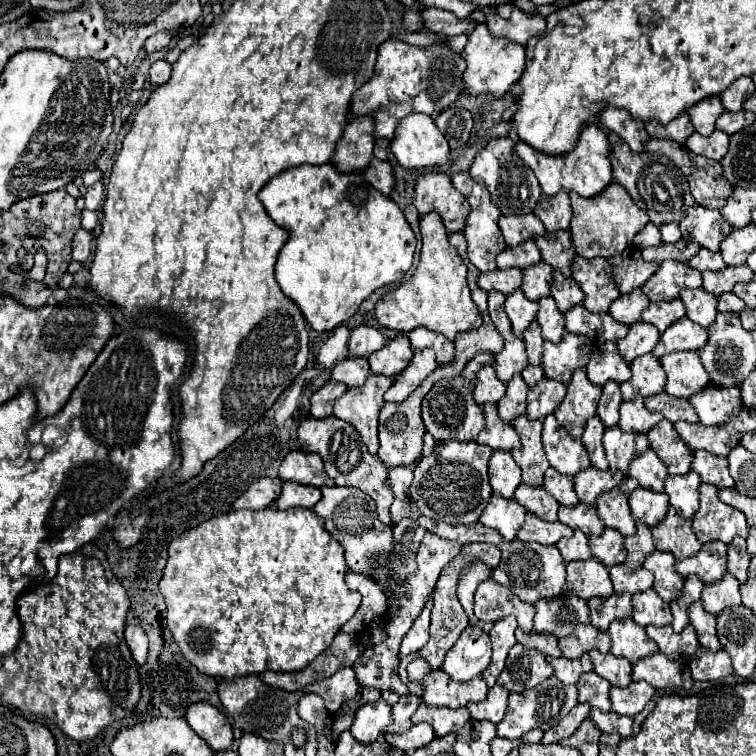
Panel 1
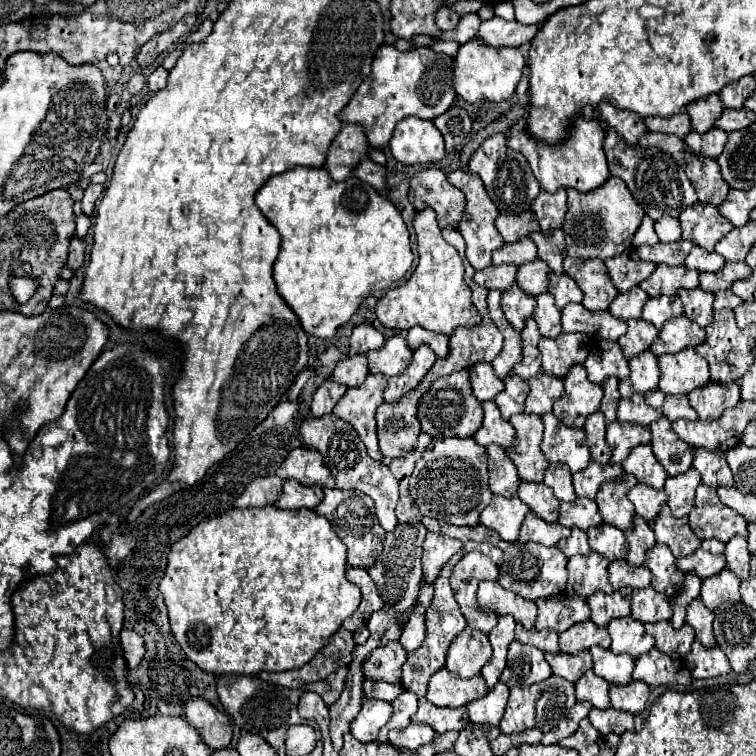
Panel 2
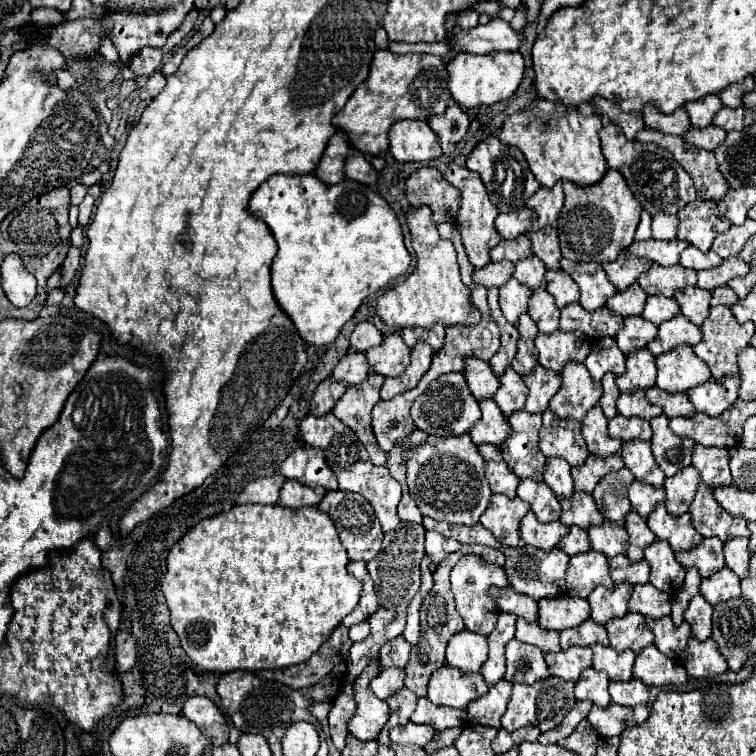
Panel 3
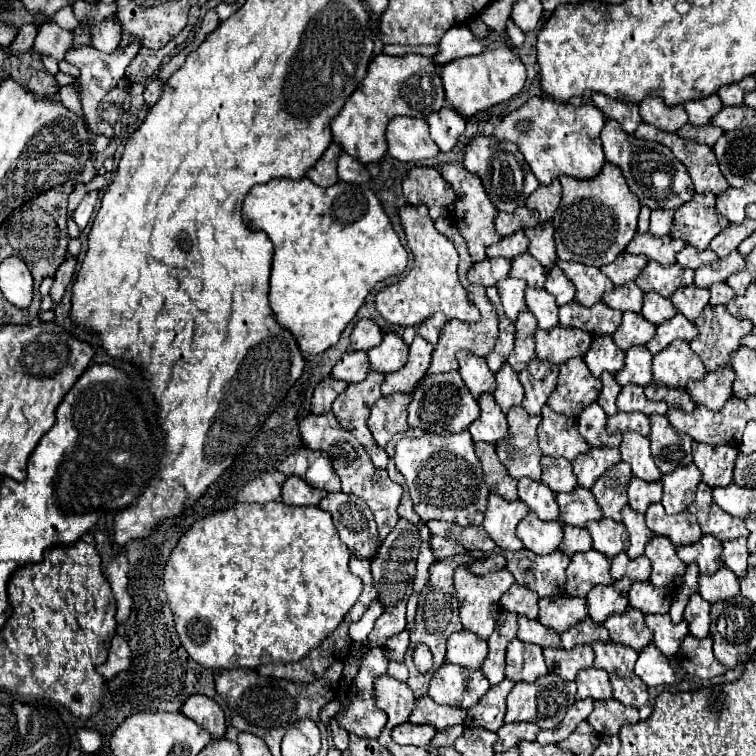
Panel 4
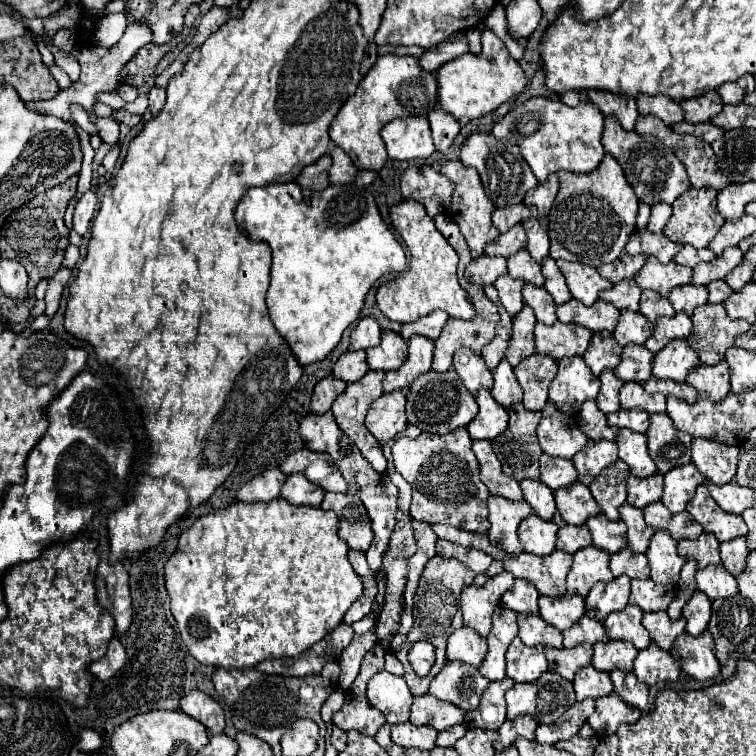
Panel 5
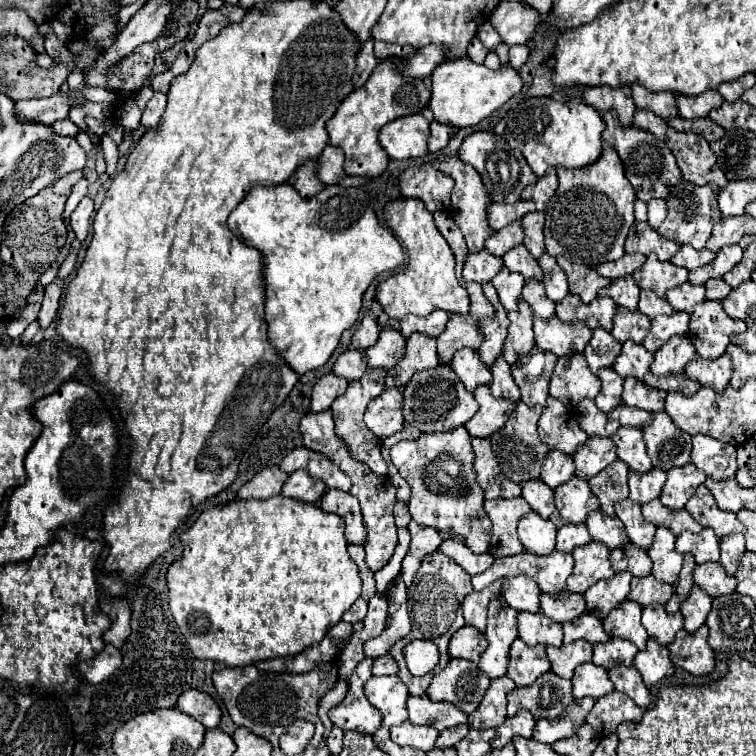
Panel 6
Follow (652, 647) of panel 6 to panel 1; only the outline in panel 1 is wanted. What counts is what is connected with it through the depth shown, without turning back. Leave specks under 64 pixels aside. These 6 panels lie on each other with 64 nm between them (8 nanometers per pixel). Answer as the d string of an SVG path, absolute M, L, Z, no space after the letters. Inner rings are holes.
M652 654L634 664L632 680L646 680L652 688L692 688L692 676L688 672L688 664L680 664L670 660L664 654Z

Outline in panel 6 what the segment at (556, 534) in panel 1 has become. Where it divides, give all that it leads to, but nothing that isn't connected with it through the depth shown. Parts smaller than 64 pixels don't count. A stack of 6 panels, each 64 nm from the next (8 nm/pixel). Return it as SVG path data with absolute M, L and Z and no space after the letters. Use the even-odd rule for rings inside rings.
M528 512L518 522L518 538L526 552L544 556L554 550L556 526L552 520L546 520L536 512Z

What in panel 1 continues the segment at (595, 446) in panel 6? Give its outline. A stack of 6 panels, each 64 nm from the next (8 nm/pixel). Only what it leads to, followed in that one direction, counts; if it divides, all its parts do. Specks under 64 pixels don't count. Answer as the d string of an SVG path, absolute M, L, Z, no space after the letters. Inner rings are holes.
M588 466L584 472L578 472L574 476L574 490L580 502L594 504L596 496L612 490L620 480L622 480L622 472L610 472L610 470L602 472L594 466Z

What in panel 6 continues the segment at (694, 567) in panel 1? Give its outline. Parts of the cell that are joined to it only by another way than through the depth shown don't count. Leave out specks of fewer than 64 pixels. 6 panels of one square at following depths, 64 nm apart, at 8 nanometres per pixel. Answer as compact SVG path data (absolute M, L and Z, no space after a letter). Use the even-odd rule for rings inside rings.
M704 528L698 534L682 532L676 538L676 550L680 554L690 552L698 564L718 562L718 556L720 556L720 552L718 552L718 538L716 538L716 534L710 528Z

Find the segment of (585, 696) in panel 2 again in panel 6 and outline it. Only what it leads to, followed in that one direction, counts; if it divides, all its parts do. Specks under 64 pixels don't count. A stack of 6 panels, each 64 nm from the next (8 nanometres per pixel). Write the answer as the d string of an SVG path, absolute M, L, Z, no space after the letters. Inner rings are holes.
M586 662L574 670L574 676L572 676L574 698L584 698L584 696L600 698L610 694L612 690L614 690L614 684L610 682L608 672L604 668L598 668L592 662Z

